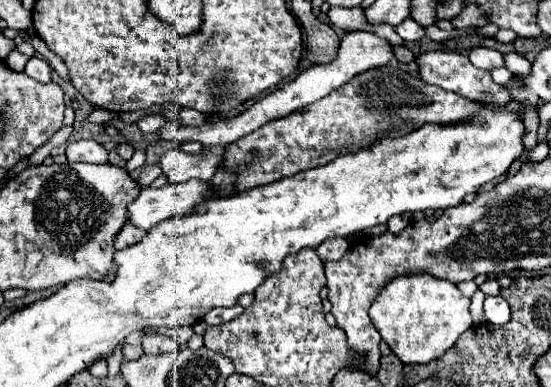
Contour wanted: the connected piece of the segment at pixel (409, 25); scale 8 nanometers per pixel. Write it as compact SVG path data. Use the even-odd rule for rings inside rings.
M407 17L401 25L397 25L397 35L403 39L403 41L419 41L425 31L421 25L417 25L411 17Z

